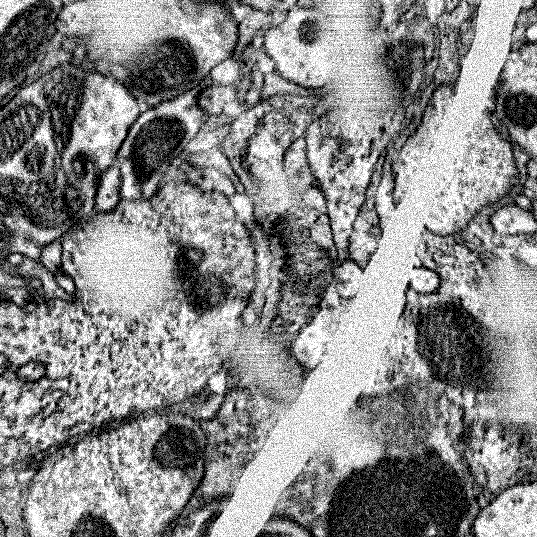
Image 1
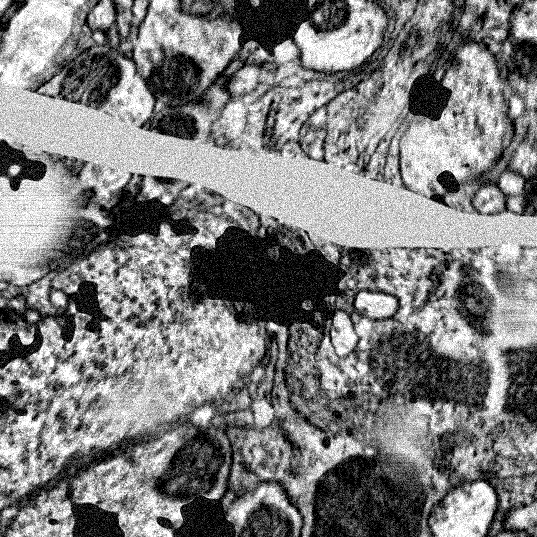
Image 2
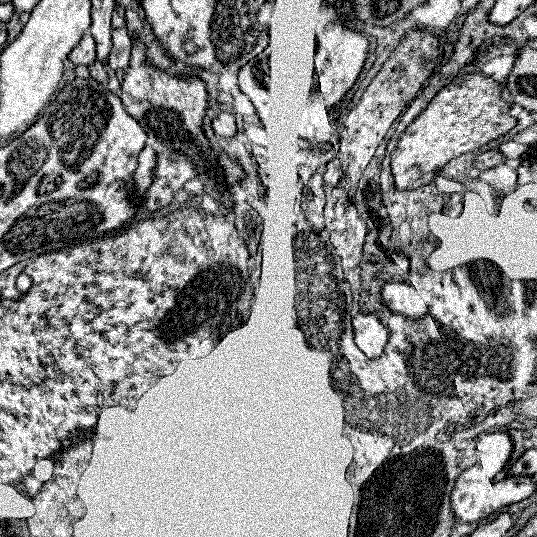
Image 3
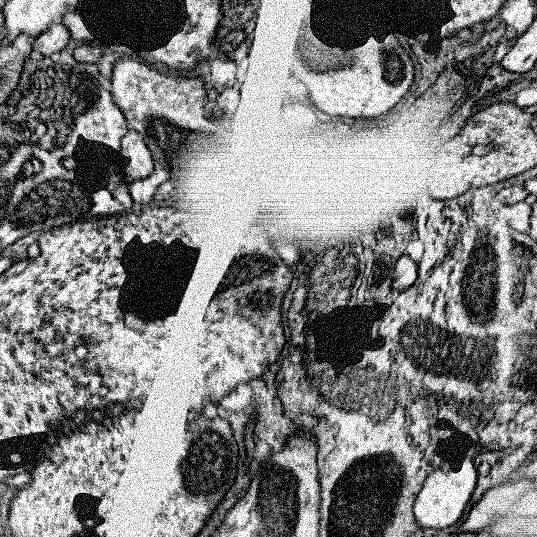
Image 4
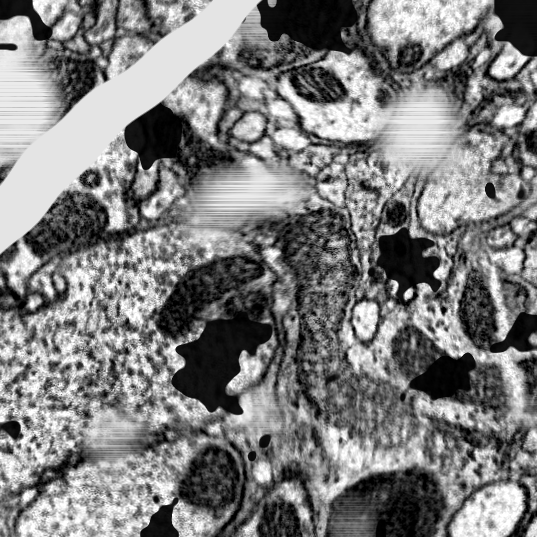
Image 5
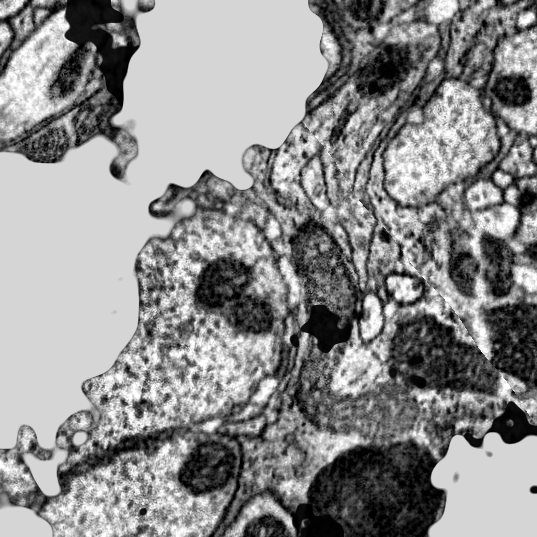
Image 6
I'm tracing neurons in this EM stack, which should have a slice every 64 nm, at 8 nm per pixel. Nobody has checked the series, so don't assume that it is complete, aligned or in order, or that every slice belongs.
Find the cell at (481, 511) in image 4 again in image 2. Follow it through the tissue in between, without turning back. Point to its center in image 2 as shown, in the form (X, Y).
(518, 520)

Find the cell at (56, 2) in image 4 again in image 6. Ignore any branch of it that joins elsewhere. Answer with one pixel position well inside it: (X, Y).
(45, 77)

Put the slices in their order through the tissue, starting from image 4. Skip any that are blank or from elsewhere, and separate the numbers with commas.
4, 5, 3, 2, 6, 1

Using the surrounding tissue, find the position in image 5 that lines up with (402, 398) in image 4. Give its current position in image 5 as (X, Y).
(415, 418)

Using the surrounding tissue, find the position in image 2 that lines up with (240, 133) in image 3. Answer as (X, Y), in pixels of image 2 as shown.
(268, 85)

